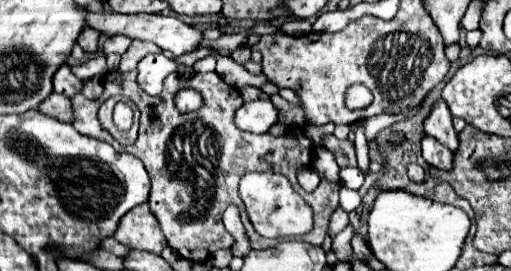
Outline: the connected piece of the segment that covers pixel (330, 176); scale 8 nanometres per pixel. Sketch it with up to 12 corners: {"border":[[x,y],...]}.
{"border":[[328,150],[314,152],[314,168],[322,180],[340,182],[340,166]]}

